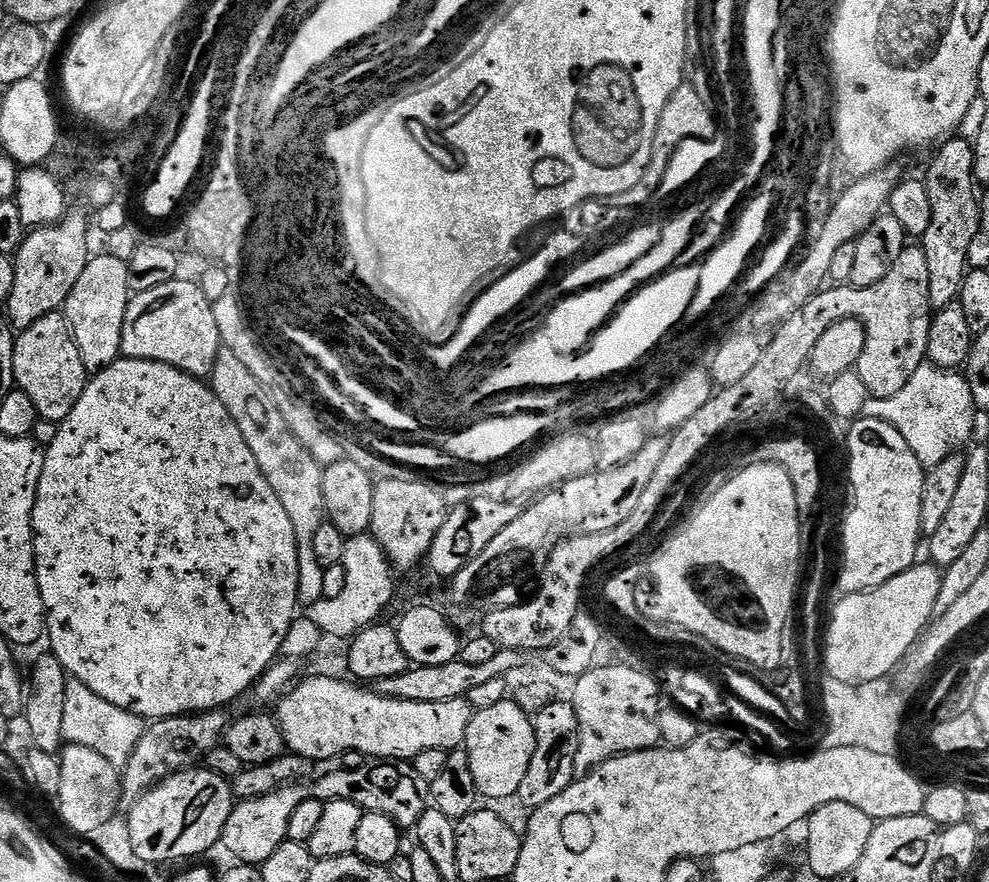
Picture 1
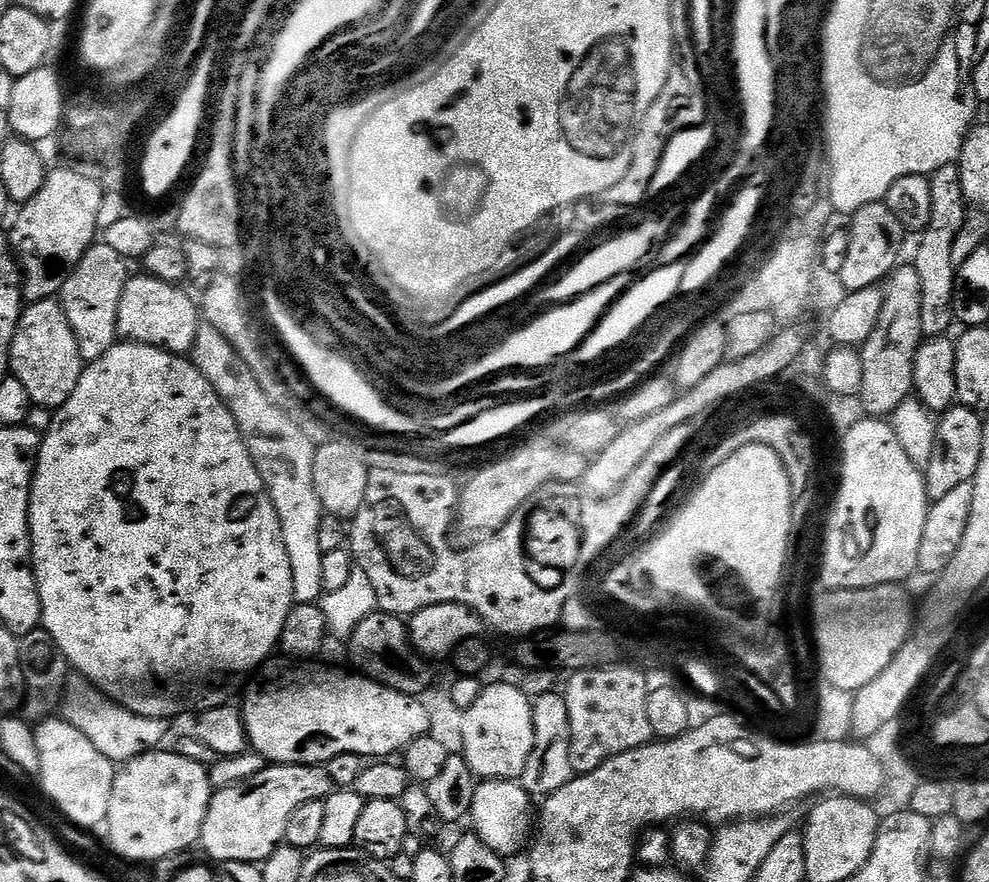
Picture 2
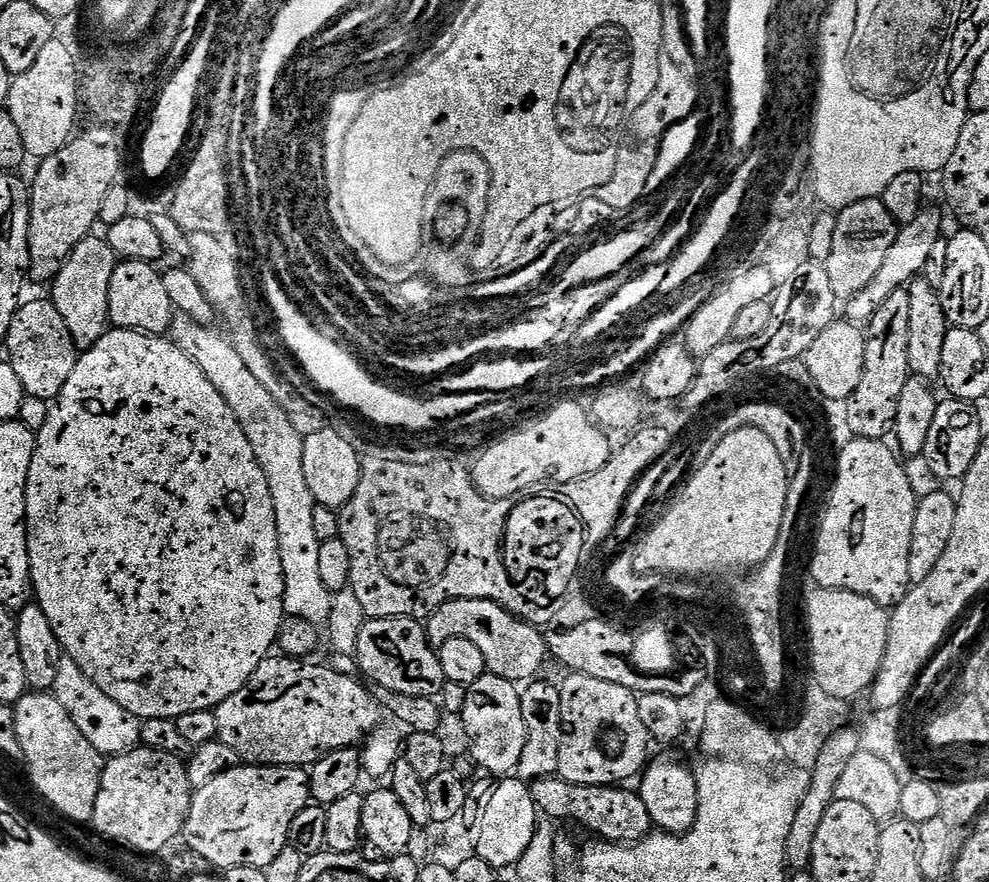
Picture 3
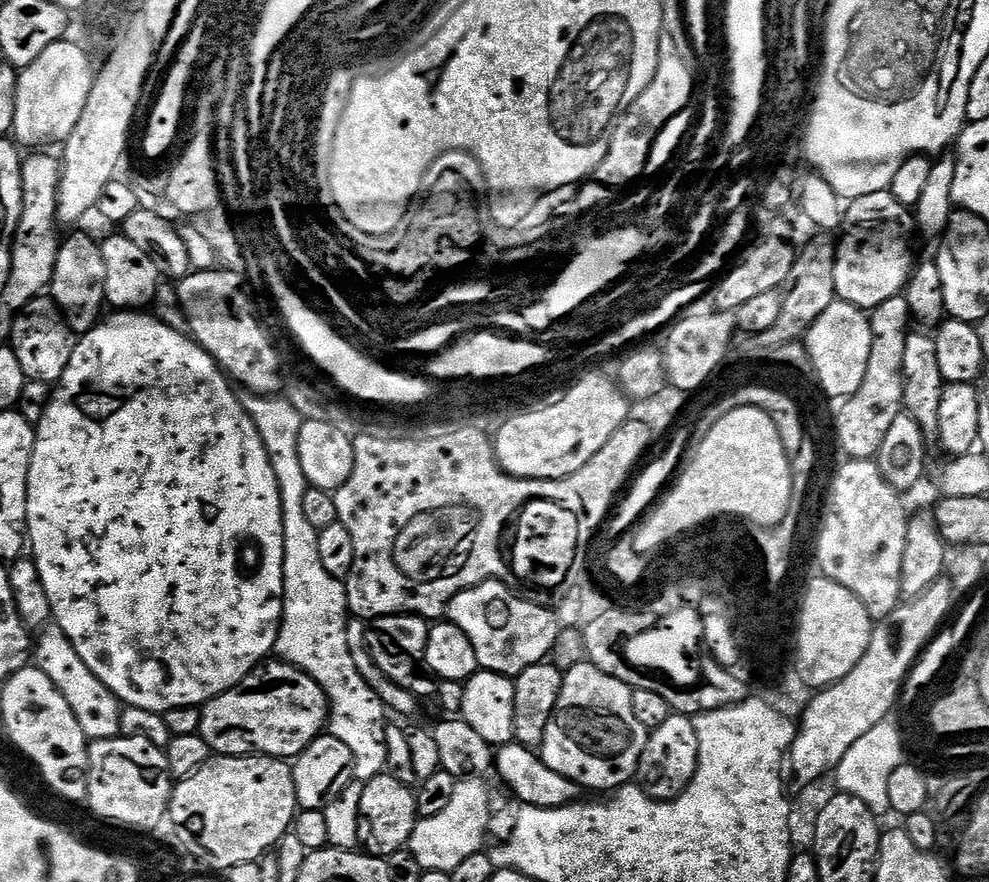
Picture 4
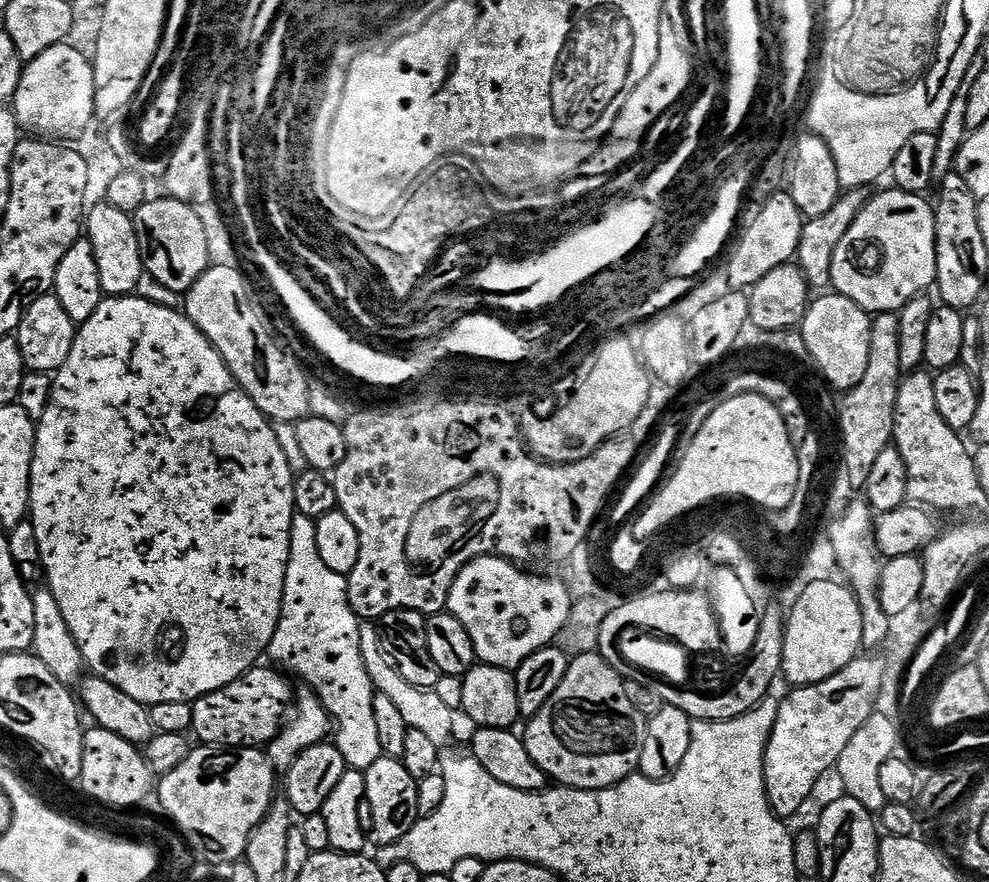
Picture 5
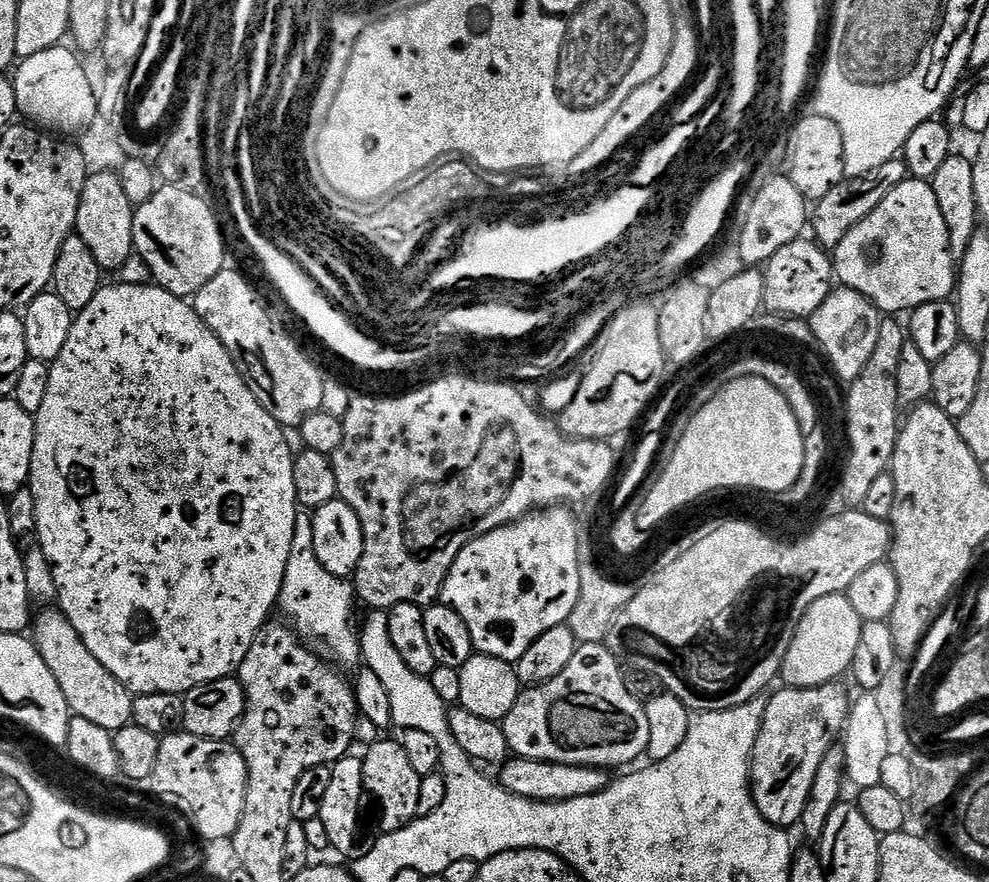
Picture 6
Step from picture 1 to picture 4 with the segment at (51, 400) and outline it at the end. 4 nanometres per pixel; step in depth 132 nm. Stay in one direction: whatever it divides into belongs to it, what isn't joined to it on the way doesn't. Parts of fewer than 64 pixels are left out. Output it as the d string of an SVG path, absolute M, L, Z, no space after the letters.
M37 298L20 311L20 316L12 327L10 346L14 354L18 354L18 362L29 381L52 386L60 381L66 366L70 366L74 333L65 322L64 315L57 308L55 300Z

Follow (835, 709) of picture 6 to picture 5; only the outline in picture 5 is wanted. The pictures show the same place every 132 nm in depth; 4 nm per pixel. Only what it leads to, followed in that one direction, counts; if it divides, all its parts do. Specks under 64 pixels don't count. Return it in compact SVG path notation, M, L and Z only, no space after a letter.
M868 654L857 655L845 668L838 670L830 678L826 678L817 684L805 684L791 689L785 700L779 701L780 709L774 722L774 730L770 742L766 746L764 755L764 777L766 778L766 790L768 801L777 816L787 818L798 810L802 802L806 801L814 784L826 770L830 770L838 764L840 755L849 745L856 731L860 730L864 723L877 711L882 690L882 678L885 661L871 660Z

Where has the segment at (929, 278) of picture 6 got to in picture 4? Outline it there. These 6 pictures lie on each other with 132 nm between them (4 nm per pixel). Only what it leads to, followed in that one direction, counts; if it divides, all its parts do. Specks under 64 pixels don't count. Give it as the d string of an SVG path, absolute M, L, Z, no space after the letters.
M891 191L866 194L866 198L851 201L844 214L836 249L834 286L837 297L856 308L871 310L901 295L914 267L912 232L914 234L914 216L909 205L898 202Z

